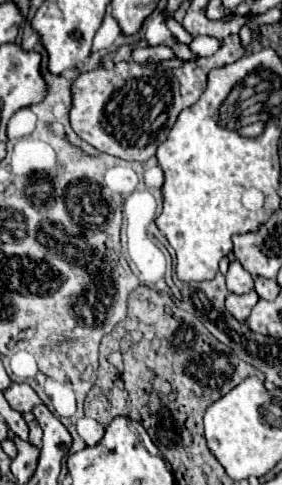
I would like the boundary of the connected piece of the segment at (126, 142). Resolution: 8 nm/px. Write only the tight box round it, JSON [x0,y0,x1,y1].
[71,34,245,160]

